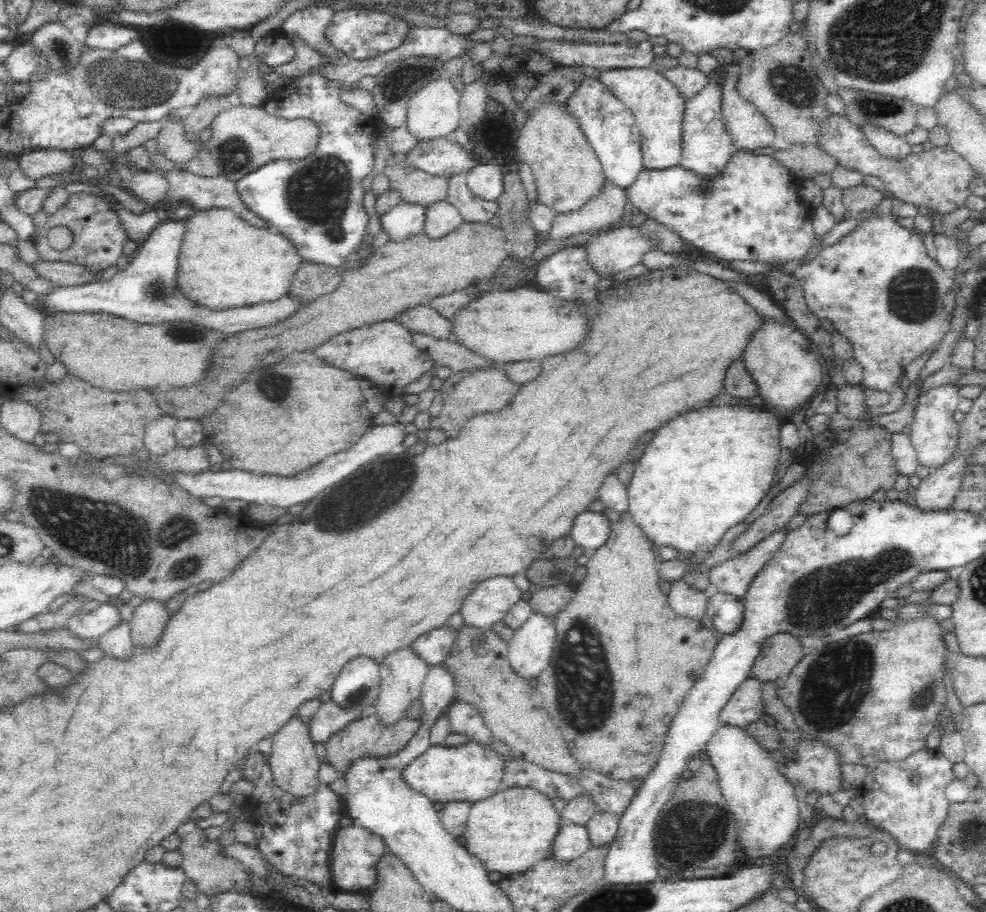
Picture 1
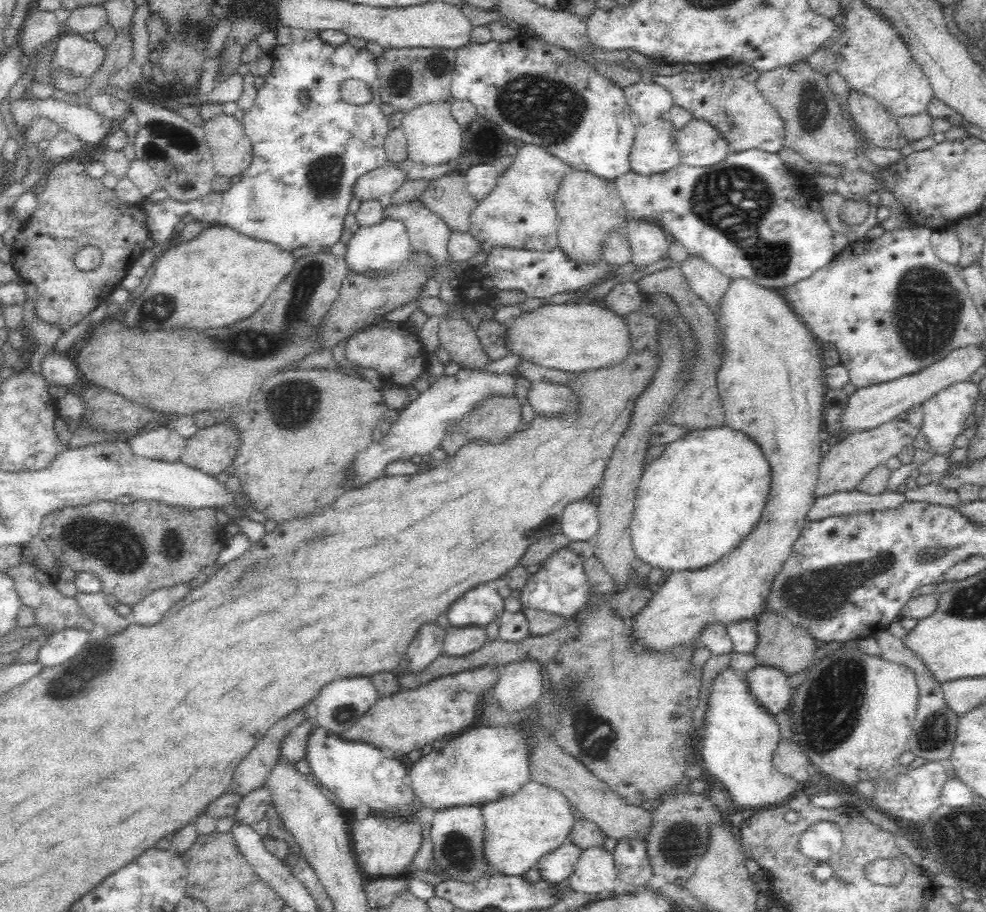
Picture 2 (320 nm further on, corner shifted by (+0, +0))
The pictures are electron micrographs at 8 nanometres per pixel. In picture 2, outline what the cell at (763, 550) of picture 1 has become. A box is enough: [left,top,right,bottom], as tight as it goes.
[805,490,906,522]

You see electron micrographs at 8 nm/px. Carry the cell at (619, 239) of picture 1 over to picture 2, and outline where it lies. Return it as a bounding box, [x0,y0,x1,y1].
[627,219,670,268]

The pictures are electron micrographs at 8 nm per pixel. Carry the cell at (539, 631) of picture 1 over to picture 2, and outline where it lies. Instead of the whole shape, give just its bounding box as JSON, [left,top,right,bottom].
[492,657,544,710]

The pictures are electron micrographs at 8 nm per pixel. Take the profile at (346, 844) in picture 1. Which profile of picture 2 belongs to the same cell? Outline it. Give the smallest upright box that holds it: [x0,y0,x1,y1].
[348,815,423,879]

